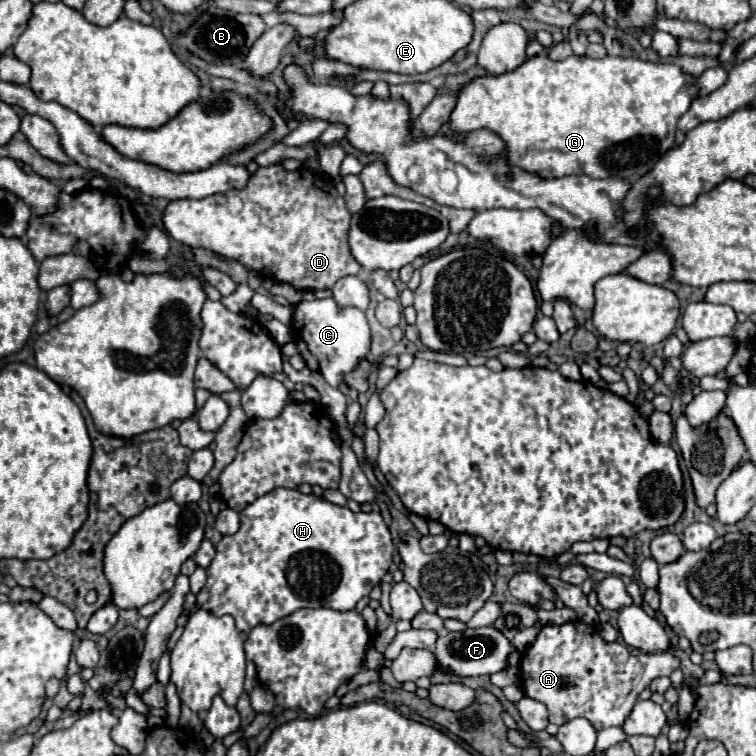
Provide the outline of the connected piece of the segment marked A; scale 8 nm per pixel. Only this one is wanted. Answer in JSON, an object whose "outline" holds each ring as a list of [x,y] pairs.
{"outline":[[[581,620],[567,622],[563,626],[547,624],[541,628],[537,640],[529,646],[529,650],[521,656],[521,682],[525,696],[541,702],[549,710],[549,722],[551,724],[567,724],[575,718],[585,718],[593,724],[595,730],[603,730],[609,726],[623,726],[623,718],[629,712],[629,698],[637,698],[651,680],[659,676],[669,676],[679,666],[679,660],[667,650],[667,652],[655,652],[655,654],[631,654],[623,644],[619,642],[605,642],[597,630]]]}

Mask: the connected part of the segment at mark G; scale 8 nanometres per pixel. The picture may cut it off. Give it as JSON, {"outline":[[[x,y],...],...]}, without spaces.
{"outline":[[[539,54],[533,56],[529,60],[525,60],[517,70],[513,72],[505,72],[501,76],[487,76],[487,78],[477,78],[471,84],[463,86],[459,90],[459,100],[455,110],[451,112],[451,128],[457,134],[465,134],[465,132],[473,132],[479,128],[487,128],[495,134],[499,134],[505,144],[507,144],[507,160],[515,166],[521,166],[527,172],[535,172],[541,174],[543,178],[557,178],[557,176],[567,176],[567,174],[587,174],[591,178],[623,178],[623,180],[637,180],[641,176],[645,176],[645,172],[651,172],[653,166],[657,164],[657,160],[661,160],[661,156],[675,144],[675,132],[677,132],[677,122],[679,118],[689,110],[691,102],[699,98],[699,84],[697,84],[697,76],[689,76],[687,72],[683,72],[681,68],[677,68],[675,64],[667,62],[645,62],[639,58],[613,58],[613,56],[605,56],[605,58],[589,58],[589,56],[569,56],[567,60],[561,62],[553,62],[549,60],[547,54]]]}

